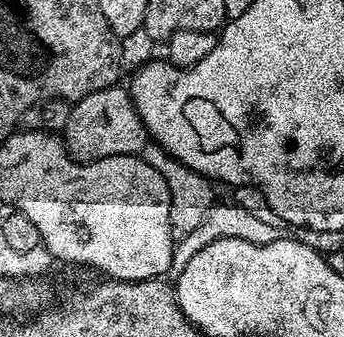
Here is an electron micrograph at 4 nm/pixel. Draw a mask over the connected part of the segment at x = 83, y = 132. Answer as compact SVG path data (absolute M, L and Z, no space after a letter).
M119 88L93 91L93 95L85 95L70 106L61 137L74 160L80 163L107 163L112 159L131 159L142 154L149 144L147 128L131 102L130 92Z

